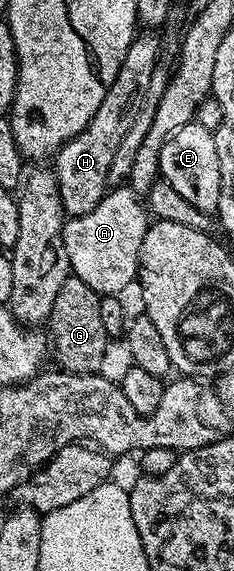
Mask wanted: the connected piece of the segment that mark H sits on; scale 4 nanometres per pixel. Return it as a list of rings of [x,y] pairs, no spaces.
[[[150,30],[135,35],[128,46],[128,54],[124,54],[124,62],[108,94],[104,94],[104,102],[100,102],[96,114],[92,114],[92,118],[80,130],[80,134],[76,134],[56,153],[58,189],[62,199],[62,211],[67,217],[82,216],[88,210],[92,210],[108,191],[106,183],[108,166],[112,166],[116,146],[120,146],[120,138],[128,134],[128,126],[132,126],[138,107],[142,104],[142,98],[152,82],[152,74],[160,64],[158,40],[154,36],[157,35]]]

